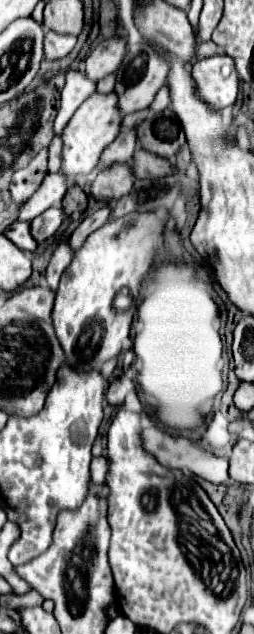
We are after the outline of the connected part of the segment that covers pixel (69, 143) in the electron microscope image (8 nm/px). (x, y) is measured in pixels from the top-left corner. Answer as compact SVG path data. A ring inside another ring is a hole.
M94 92L88 100L84 100L84 104L74 112L68 126L62 132L62 140L64 140L62 172L66 174L66 178L92 172L96 168L98 158L100 158L102 150L106 148L106 144L110 144L118 136L120 124L122 124L122 116L120 116L116 92L108 92L108 94Z

